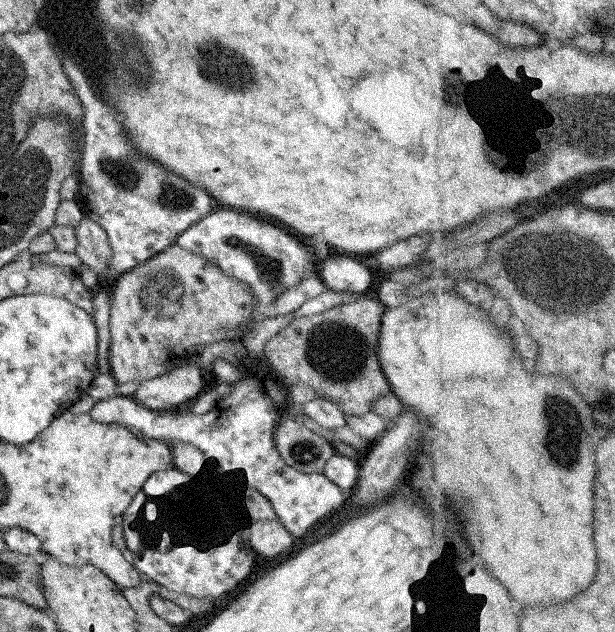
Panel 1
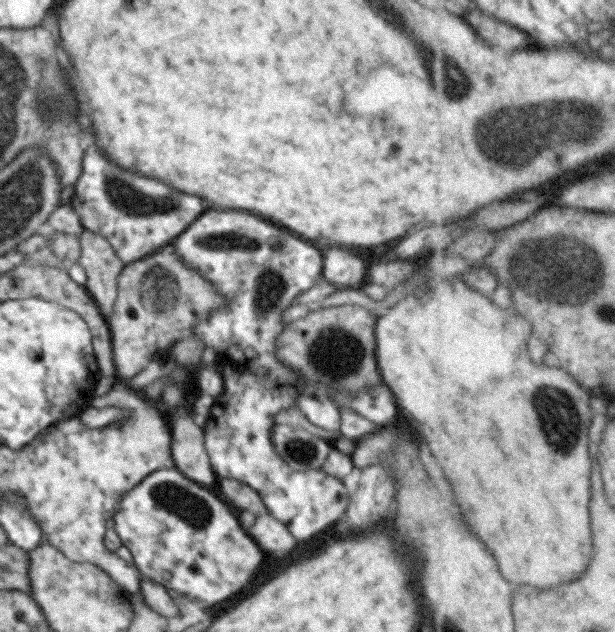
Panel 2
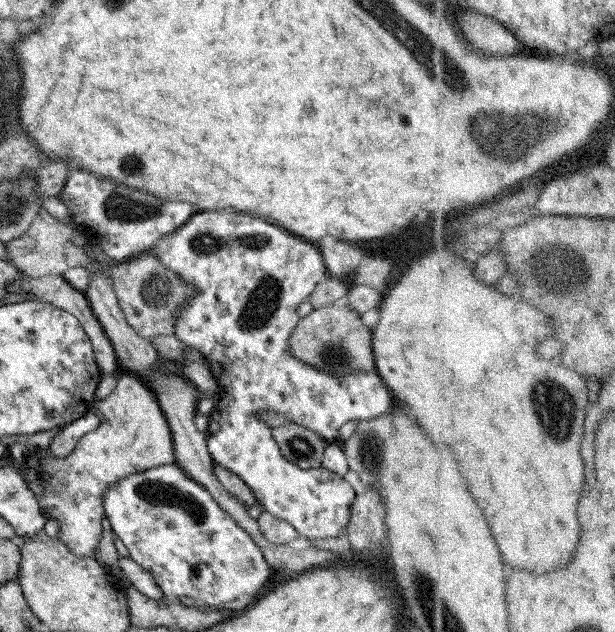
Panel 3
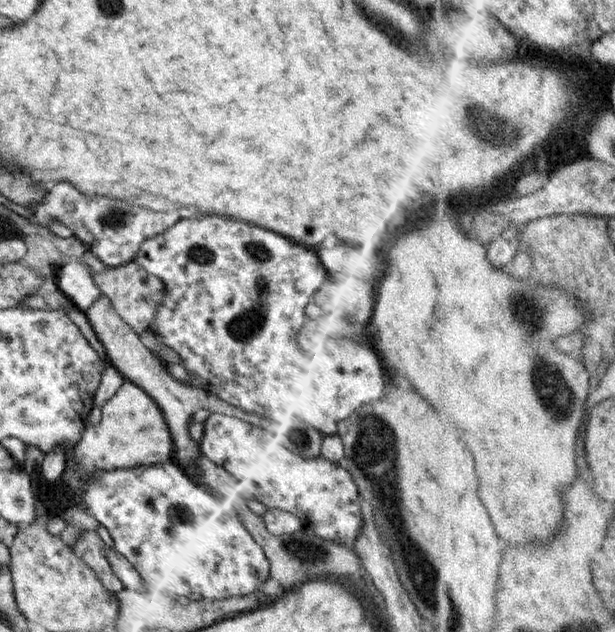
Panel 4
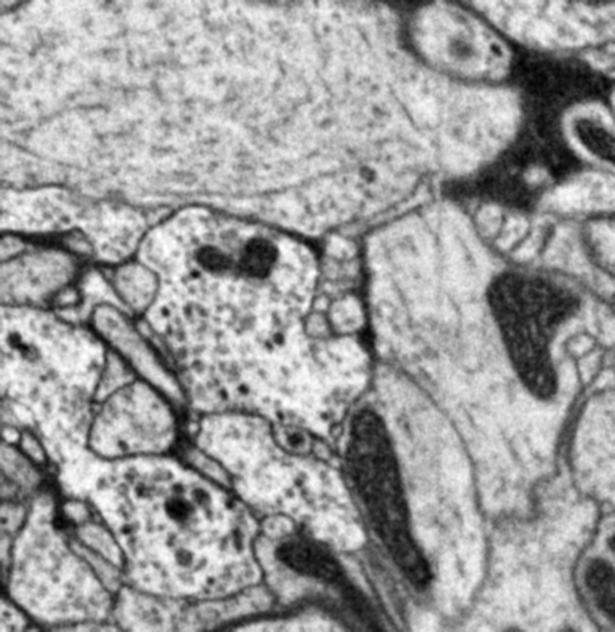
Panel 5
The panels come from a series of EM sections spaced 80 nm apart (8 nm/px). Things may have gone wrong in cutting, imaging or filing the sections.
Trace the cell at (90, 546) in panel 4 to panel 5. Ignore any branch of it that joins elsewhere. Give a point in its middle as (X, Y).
(110, 579)

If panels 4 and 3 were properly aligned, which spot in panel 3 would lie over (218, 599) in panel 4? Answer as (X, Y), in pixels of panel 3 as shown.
(215, 604)

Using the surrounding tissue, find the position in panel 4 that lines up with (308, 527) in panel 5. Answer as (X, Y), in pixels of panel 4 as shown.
(311, 522)

